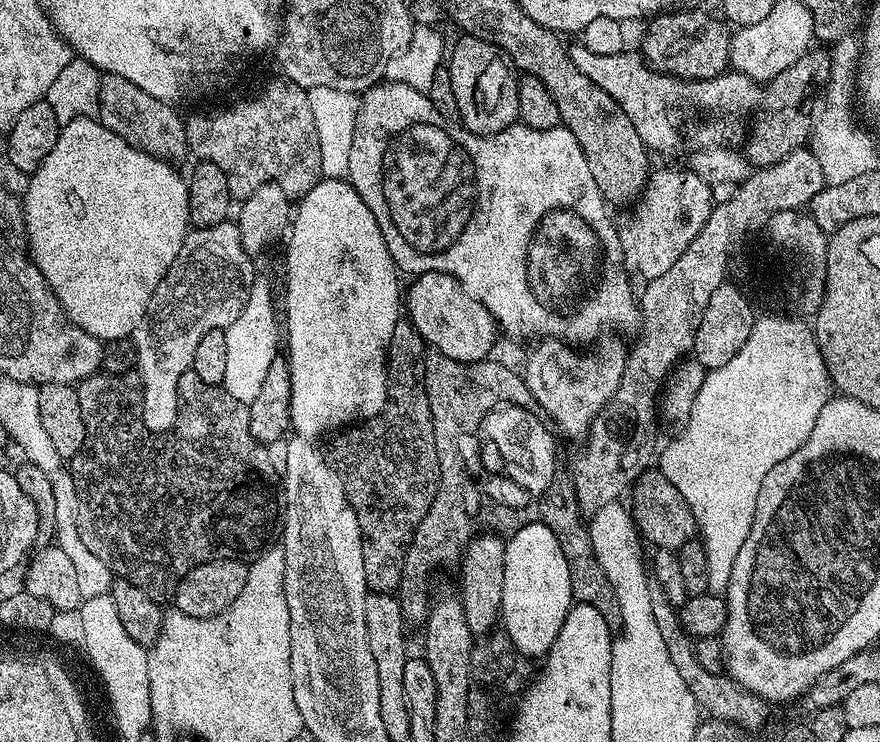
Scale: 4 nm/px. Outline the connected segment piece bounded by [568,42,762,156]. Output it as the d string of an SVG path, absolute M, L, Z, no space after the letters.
M576 42L576 45L568 48L568 53L570 62L574 62L574 66L578 66L578 70L590 78L590 82L602 86L602 90L606 90L606 94L610 94L610 98L622 106L626 118L634 122L638 138L642 138L645 148L654 152L676 152L688 156L700 149L727 145L732 135L745 135L756 109L762 104L761 85L735 70L725 70L720 76L709 80L679 80L676 76L667 76L666 73L651 68L639 51L594 54L594 50L587 48L583 42Z

